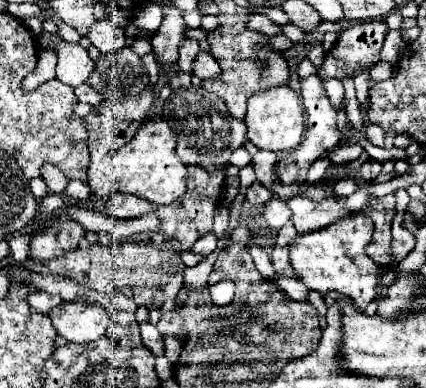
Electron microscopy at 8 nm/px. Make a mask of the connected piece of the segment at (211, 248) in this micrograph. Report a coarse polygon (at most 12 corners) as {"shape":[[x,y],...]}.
{"shape":[[214,233],[200,237],[190,253],[208,257],[216,251]]}

